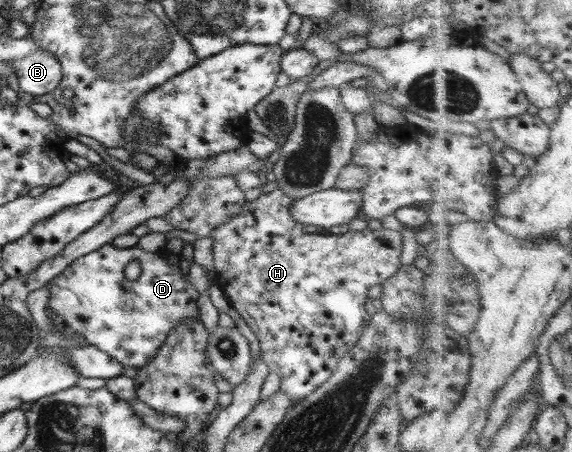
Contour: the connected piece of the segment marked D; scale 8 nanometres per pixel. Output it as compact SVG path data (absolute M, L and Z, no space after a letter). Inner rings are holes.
M108 243L100 246L100 248L97 248L92 252L89 252L88 254L83 254L83 256L76 258L69 266L64 268L64 271L60 275L56 276L56 278L52 278L52 281L45 286L46 290L48 290L48 300L45 304L45 313L46 308L51 312L46 315L48 320L50 320L50 324L52 324L56 331L58 331L58 333L55 333L58 336L64 335L64 337L67 337L70 336L70 334L77 334L78 336L81 336L89 346L94 346L103 353L106 353L110 358L113 358L118 362L120 366L138 368L145 365L146 362L154 356L156 349L162 346L164 338L168 336L170 330L172 330L172 328L174 328L174 326L176 326L180 321L198 319L199 316L196 309L198 293L196 292L196 289L190 285L187 278L188 276L186 276L186 274L184 276L184 274L181 273L180 268L172 267L170 263L166 263L166 260L162 260L160 256L156 256L156 253L150 254L149 252L144 252L136 246L131 248L116 248L111 243ZM130 261L136 261L139 264L140 276L138 276L136 280L126 280L123 276L124 268Z

